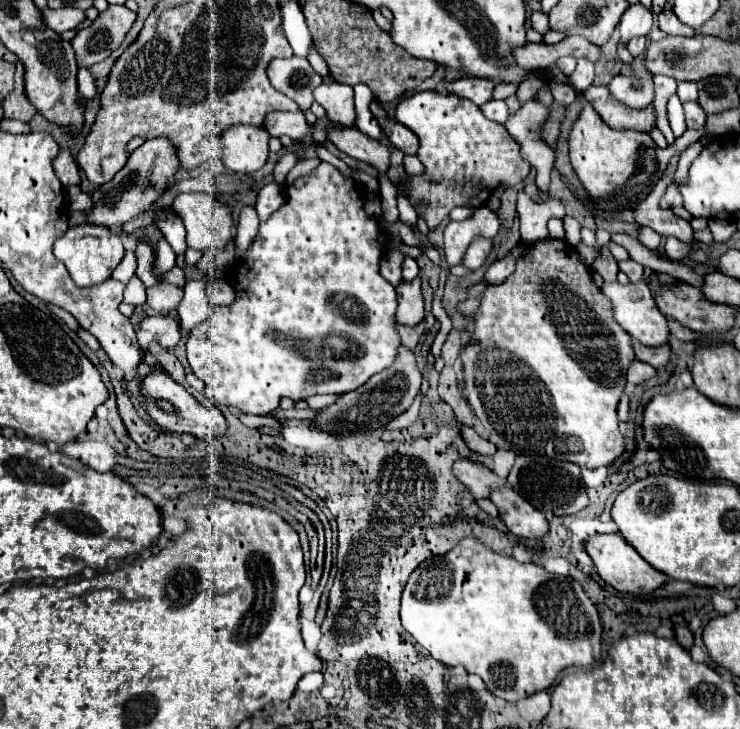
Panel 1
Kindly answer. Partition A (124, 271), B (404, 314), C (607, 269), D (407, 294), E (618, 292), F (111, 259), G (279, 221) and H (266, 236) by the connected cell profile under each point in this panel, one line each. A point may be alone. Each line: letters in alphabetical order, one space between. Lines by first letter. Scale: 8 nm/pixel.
A
B D
C
E
F
G H

